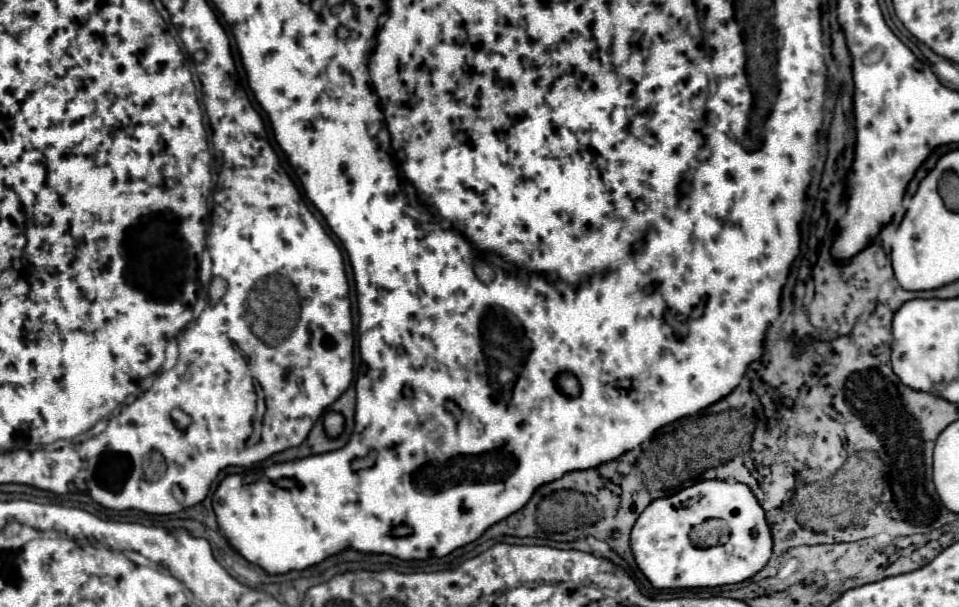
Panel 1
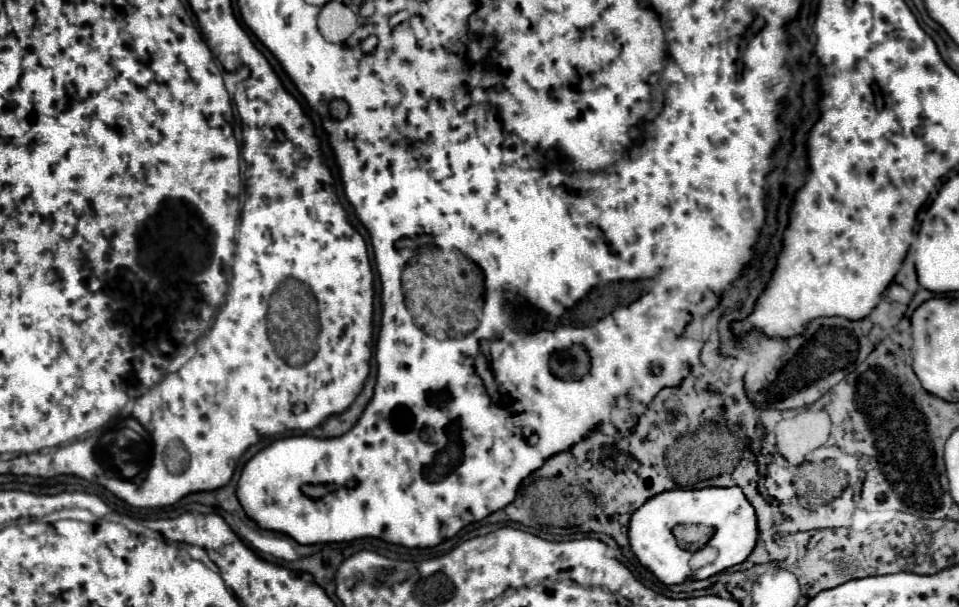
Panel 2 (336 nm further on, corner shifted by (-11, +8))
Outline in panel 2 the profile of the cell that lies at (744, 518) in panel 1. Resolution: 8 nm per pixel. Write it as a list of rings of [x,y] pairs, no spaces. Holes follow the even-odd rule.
[[[733,486],[733,488],[701,488],[701,490],[667,490],[653,498],[649,498],[641,508],[637,508],[629,522],[629,544],[631,552],[637,556],[637,560],[649,568],[657,580],[663,584],[681,584],[687,578],[696,580],[705,579],[705,566],[695,570],[689,568],[689,552],[679,548],[675,538],[671,536],[673,526],[681,522],[689,522],[697,516],[713,518],[713,548],[717,548],[717,558],[713,562],[713,574],[723,572],[735,564],[741,564],[751,550],[755,548],[759,530],[757,530],[757,518],[755,510],[745,498],[745,494]]]

